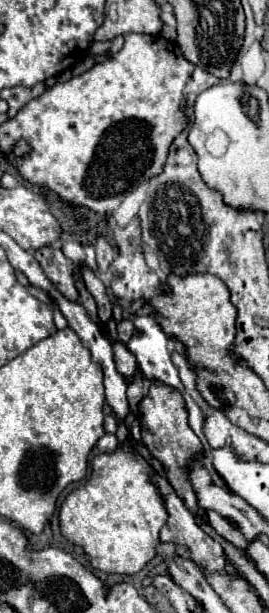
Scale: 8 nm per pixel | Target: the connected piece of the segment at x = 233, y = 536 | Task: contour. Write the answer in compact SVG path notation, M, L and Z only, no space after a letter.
M206 512L206 514L208 514L208 524L216 530L216 534L220 534L220 536L226 538L228 542L232 542L238 550L244 550L244 548L246 548L248 540L246 540L228 520L224 520L222 516L218 516L216 512Z

